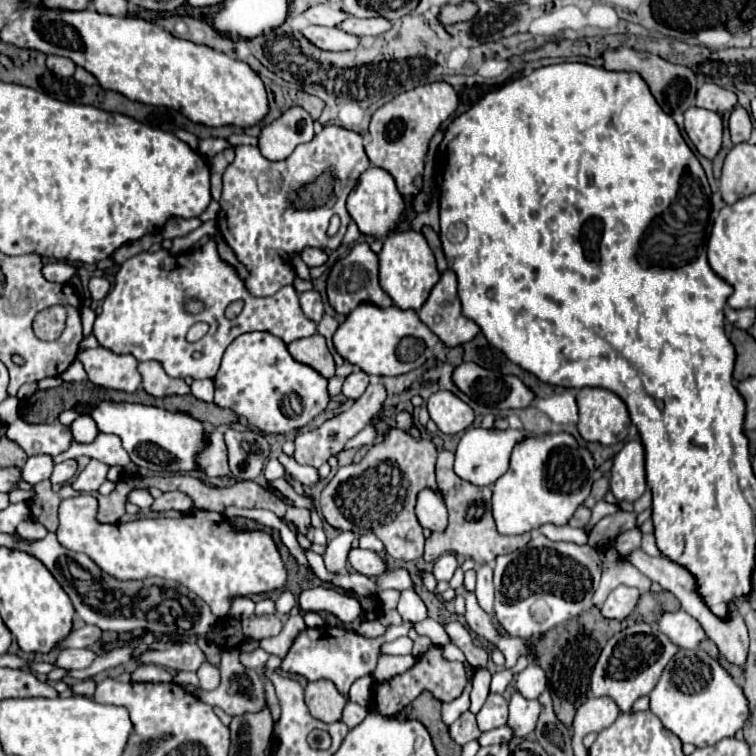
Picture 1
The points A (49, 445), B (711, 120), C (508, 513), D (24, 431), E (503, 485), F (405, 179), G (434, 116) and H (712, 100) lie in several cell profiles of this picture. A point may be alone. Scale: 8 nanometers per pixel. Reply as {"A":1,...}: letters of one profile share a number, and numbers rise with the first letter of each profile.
{"A":1,"B":2,"C":3,"D":1,"E":3,"F":4,"G":4,"H":5}

